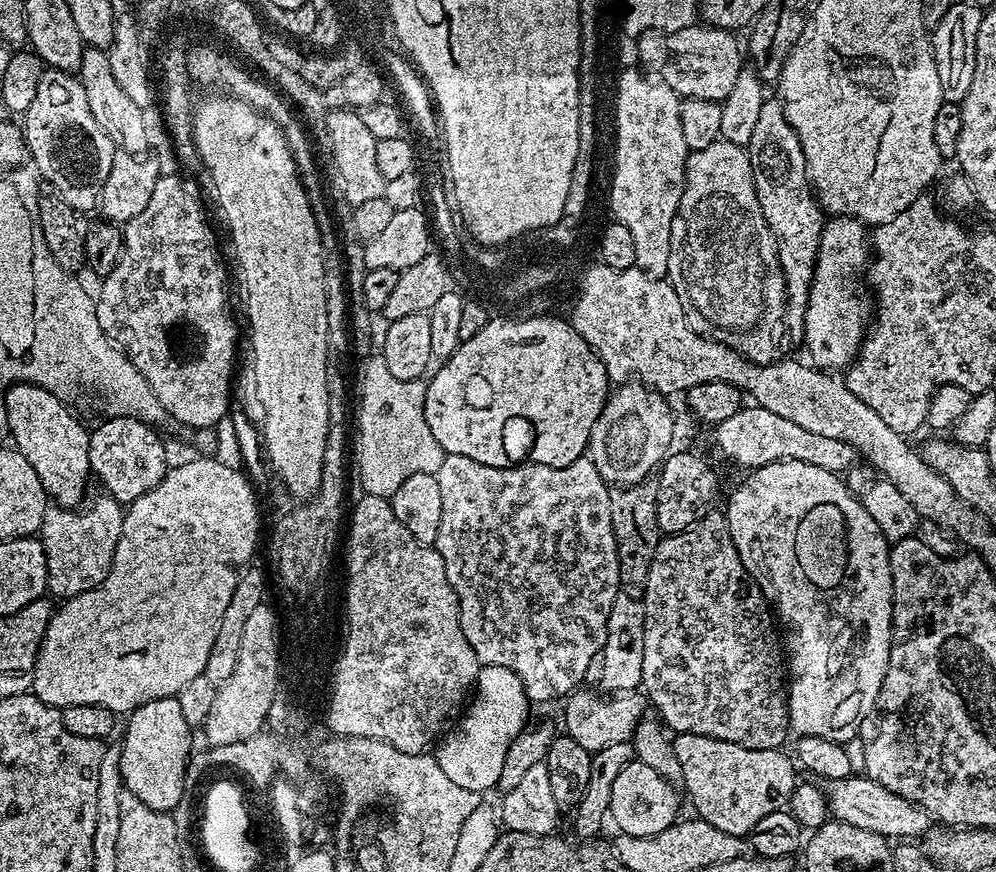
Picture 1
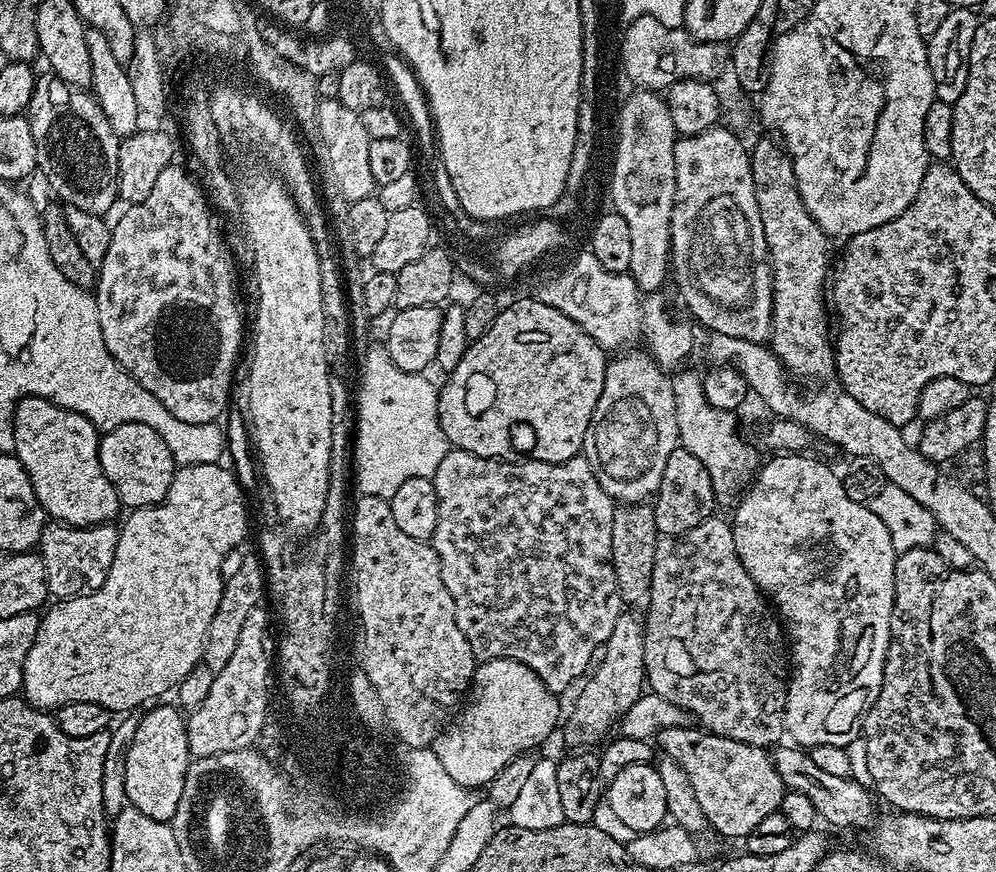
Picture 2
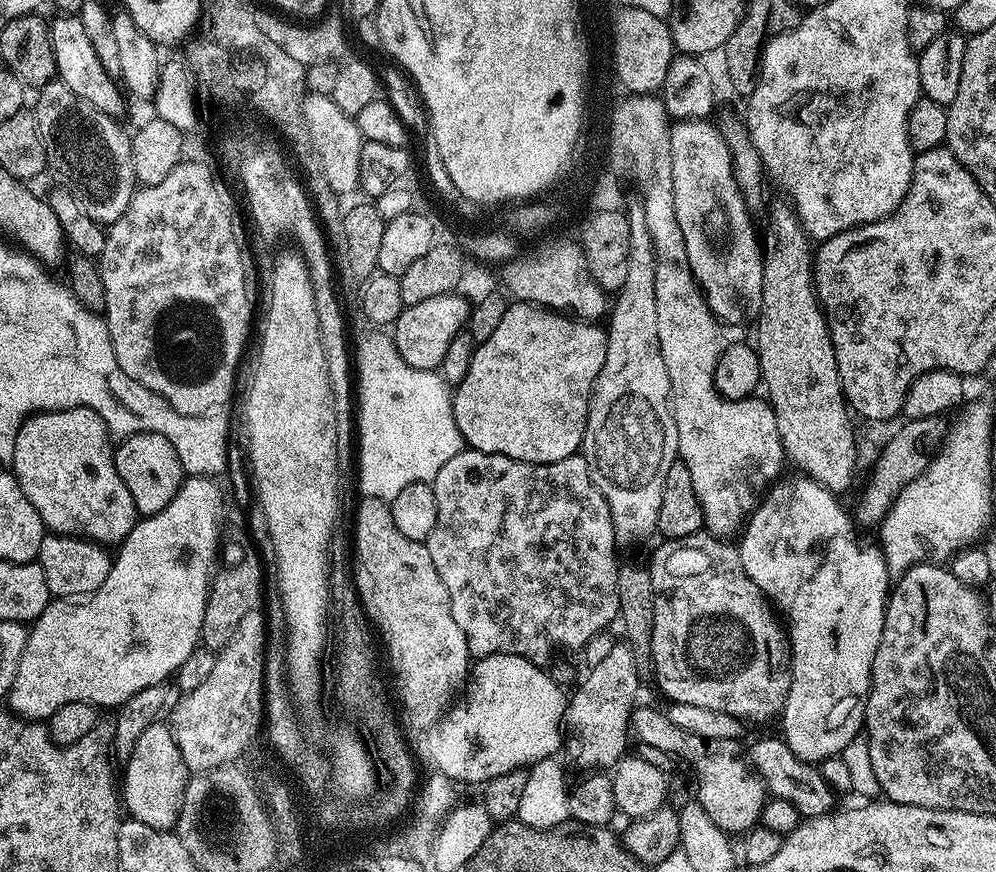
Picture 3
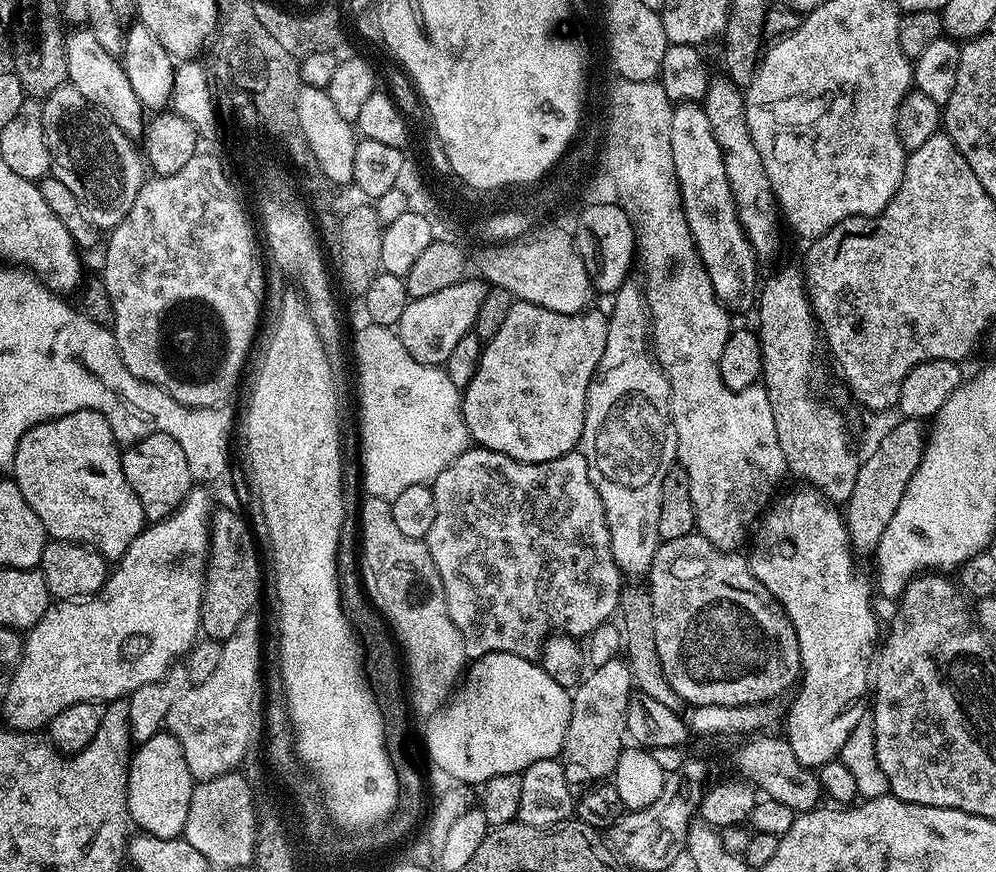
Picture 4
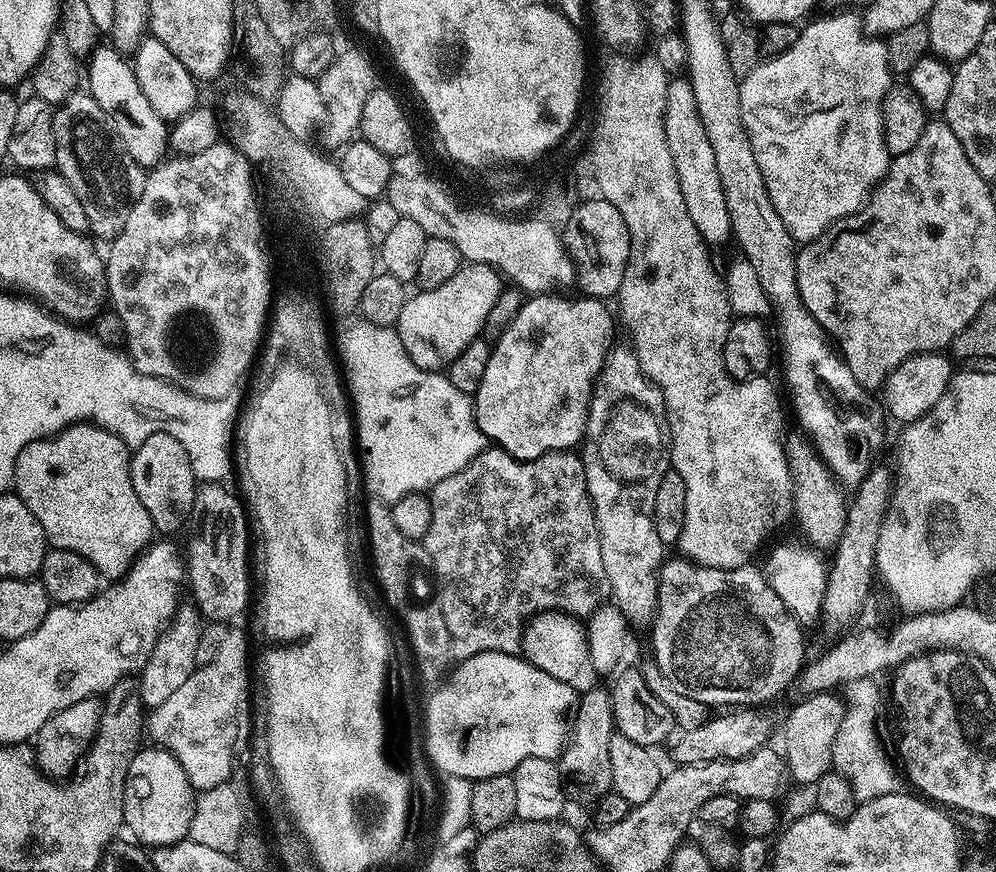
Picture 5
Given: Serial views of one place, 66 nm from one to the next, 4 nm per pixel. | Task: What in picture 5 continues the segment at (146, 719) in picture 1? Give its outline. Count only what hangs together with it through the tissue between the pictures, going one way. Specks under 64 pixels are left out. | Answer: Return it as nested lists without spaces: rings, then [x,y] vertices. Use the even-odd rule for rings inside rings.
[[[159,746],[141,747],[130,762],[124,791],[124,823],[137,836],[141,845],[161,848],[188,839],[190,822],[194,818],[197,793],[178,758]]]

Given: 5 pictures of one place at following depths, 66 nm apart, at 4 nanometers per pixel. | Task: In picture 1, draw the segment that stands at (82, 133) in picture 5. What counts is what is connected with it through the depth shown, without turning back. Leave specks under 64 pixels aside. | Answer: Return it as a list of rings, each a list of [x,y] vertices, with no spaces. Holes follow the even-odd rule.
[[[45,67],[42,78],[38,78],[38,90],[34,93],[34,102],[22,113],[22,131],[24,147],[27,155],[38,163],[38,176],[45,185],[54,189],[77,214],[85,214],[95,209],[100,202],[102,186],[110,174],[110,166],[117,154],[117,147],[112,140],[94,122],[94,114],[90,114],[90,102],[86,102],[86,90],[82,86],[79,75],[63,72],[57,68]]]

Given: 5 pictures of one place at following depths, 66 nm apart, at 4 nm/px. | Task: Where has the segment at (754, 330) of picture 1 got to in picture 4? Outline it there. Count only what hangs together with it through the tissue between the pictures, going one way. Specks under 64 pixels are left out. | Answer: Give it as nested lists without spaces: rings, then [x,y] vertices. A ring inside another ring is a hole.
[[[679,103],[672,111],[670,150],[674,158],[676,181],[680,187],[680,206],[692,235],[696,253],[712,283],[712,293],[729,310],[753,307],[758,296],[756,264],[758,257],[740,225],[734,194],[726,178],[722,150],[710,130],[709,119],[699,103]]]

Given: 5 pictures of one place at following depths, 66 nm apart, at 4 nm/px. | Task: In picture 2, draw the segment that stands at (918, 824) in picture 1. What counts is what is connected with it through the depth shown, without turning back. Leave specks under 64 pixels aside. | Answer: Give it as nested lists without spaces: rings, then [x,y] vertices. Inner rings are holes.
[[[788,742],[781,743],[771,753],[771,757],[785,789],[810,798],[817,817],[821,821],[825,820],[836,828],[864,828],[868,823],[869,825],[873,823],[872,815],[876,812],[877,801],[865,785],[851,778],[838,778],[822,771],[815,765],[812,756],[805,749]]]

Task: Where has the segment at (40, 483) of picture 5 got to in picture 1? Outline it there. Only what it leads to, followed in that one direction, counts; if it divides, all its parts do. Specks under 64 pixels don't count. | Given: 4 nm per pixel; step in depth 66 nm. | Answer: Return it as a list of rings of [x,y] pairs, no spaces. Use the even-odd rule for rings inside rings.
[[[14,384],[2,396],[2,407],[8,415],[8,436],[14,447],[34,466],[38,482],[46,490],[49,501],[61,508],[74,508],[86,500],[84,491],[92,476],[88,457],[89,429],[50,390],[37,384]]]

